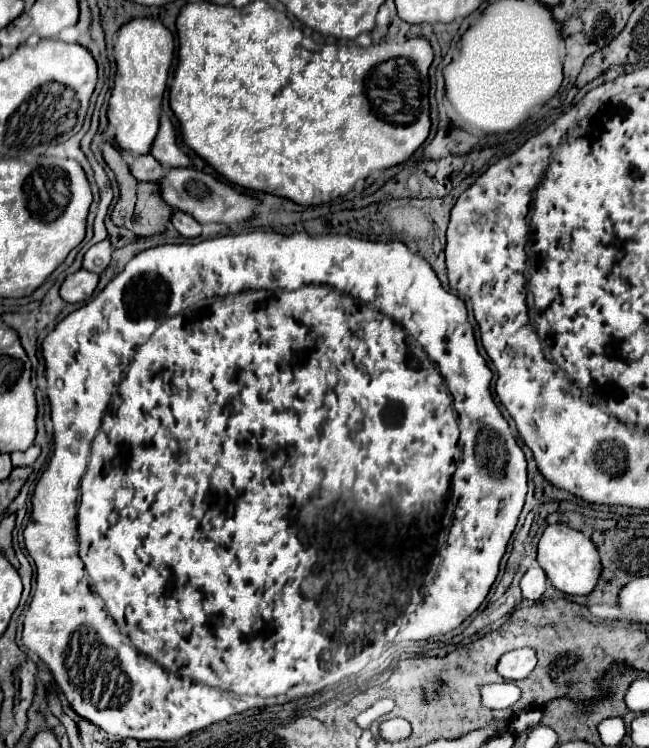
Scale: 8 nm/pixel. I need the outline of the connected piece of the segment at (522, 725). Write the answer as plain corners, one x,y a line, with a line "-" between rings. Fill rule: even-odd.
529,710
529,712
521,712
513,722
511,722
511,730
513,732
523,732
533,728
535,724
541,722
541,710

